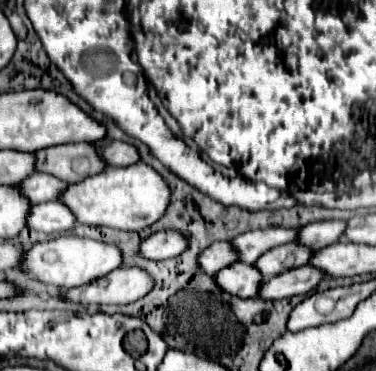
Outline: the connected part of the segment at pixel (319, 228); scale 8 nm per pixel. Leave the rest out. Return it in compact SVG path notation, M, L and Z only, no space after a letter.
M324 220L314 222L300 228L300 244L312 246L312 250L322 250L324 246L330 246L340 240L340 236L346 230L344 220Z

